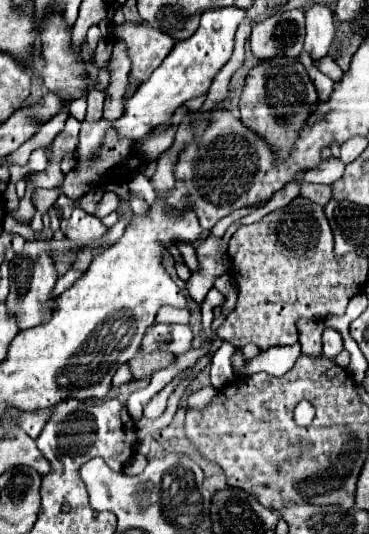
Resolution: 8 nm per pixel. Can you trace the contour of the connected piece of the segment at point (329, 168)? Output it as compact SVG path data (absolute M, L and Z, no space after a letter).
M340 159L322 161L316 169L304 173L302 181L304 181L304 183L326 183L326 185L332 185L336 179L342 177L344 167L346 167L346 165L344 165Z

